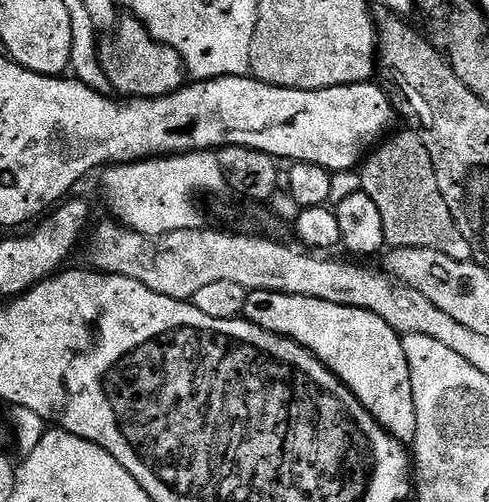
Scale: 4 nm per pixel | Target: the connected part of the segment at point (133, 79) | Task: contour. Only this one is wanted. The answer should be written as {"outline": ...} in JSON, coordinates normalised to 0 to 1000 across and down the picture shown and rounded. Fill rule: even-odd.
{"outline":[[[252,32],[237,42],[223,72],[200,86],[198,114],[211,149],[219,153],[219,171],[235,177],[237,189],[262,195],[335,195],[339,187],[350,187],[356,179],[368,179],[378,167],[378,133],[370,112],[358,100],[337,88],[323,84],[315,72],[301,62],[290,44],[266,32]]]}

